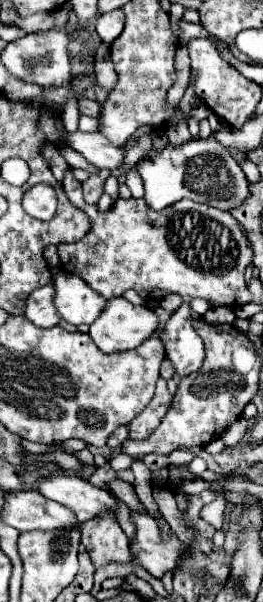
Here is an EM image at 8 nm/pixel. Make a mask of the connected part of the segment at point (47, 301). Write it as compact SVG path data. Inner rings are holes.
M53 281L29 295L25 317L37 327L53 327L59 323L61 317L53 307Z

